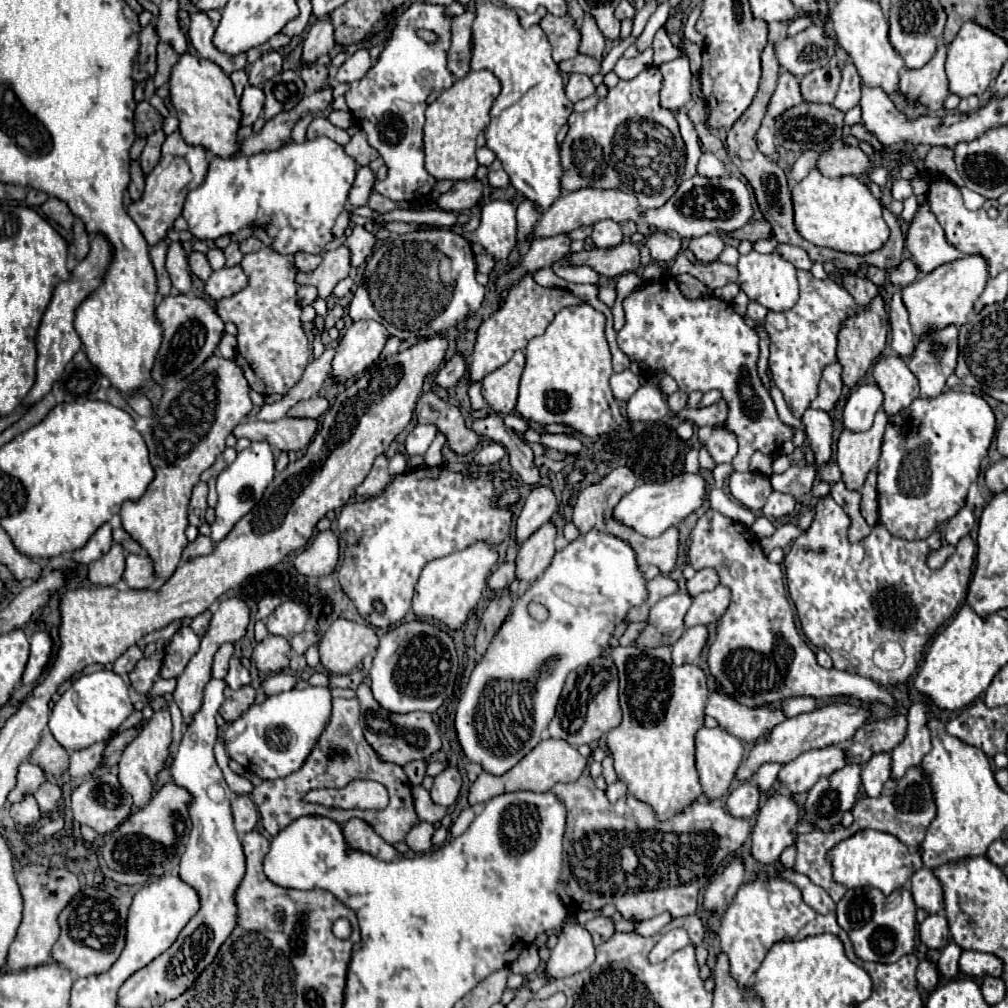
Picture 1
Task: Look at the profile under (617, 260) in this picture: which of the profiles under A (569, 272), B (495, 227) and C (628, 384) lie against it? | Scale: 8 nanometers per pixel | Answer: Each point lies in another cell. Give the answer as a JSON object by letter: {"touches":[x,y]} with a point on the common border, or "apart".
{"A":{"touches":[586,266]},"B":"apart","C":"apart"}

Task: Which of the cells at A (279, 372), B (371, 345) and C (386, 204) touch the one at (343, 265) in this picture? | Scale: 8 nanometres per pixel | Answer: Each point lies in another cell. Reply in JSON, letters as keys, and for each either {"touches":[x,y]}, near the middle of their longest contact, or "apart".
{"A":{"touches":[295,279]},"B":"apart","C":"apart"}

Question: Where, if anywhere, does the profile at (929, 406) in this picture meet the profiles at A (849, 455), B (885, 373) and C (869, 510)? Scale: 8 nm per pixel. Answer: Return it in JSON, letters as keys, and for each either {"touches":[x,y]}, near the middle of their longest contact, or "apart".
{"A":{"touches":[881,442]},"B":{"touches":[905,408]},"C":{"touches":[877,494]}}

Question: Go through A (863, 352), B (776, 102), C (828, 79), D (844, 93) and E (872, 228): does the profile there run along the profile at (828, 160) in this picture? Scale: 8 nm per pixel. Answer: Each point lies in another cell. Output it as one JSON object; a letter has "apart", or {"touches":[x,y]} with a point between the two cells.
{"A":"apart","B":"apart","C":"apart","D":"apart","E":{"touches":[837,176]}}

